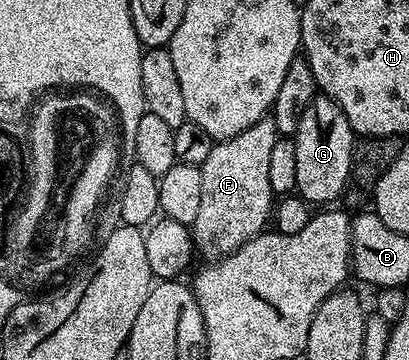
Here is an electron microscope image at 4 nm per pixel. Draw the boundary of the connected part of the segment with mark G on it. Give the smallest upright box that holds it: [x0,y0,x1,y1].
[292,94,355,206]

